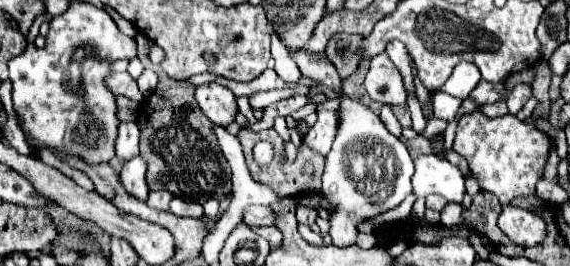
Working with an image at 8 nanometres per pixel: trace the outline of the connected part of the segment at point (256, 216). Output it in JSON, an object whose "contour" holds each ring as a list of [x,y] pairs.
{"contour":[[[250,205],[244,209],[244,223],[248,225],[256,225],[256,227],[262,227],[262,225],[274,225],[276,223],[276,217],[272,213],[270,207],[264,207],[264,205]]]}

